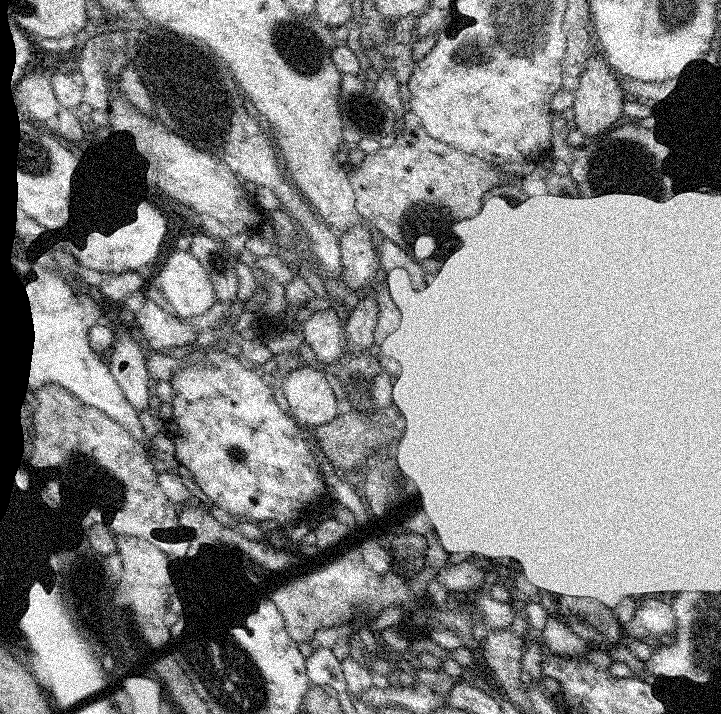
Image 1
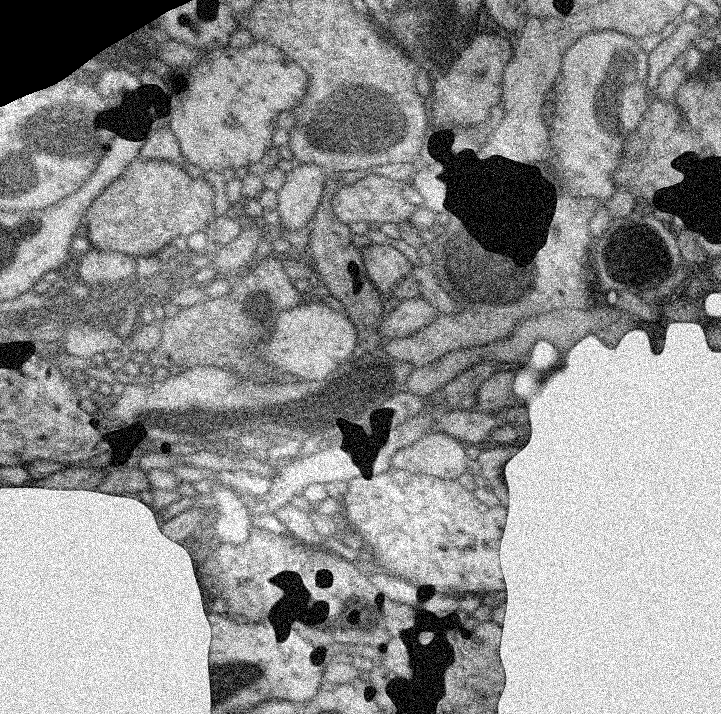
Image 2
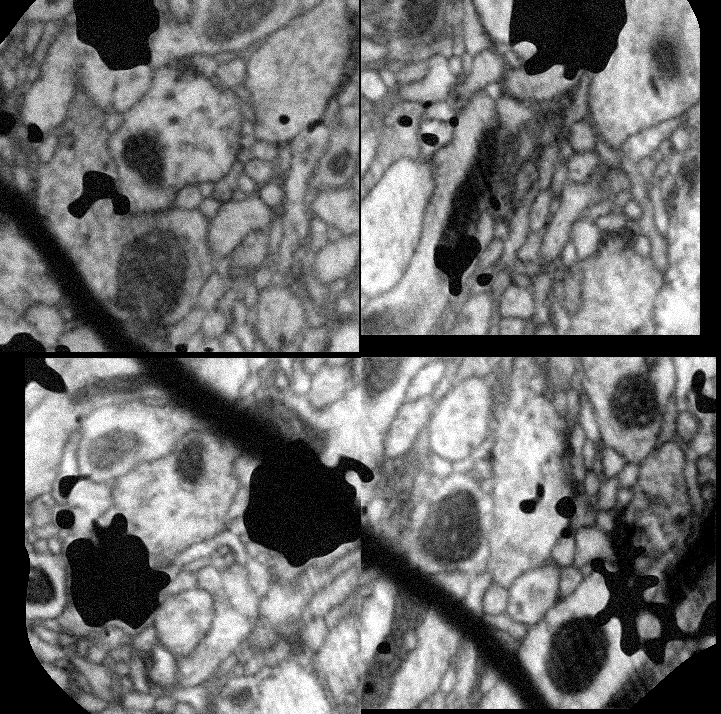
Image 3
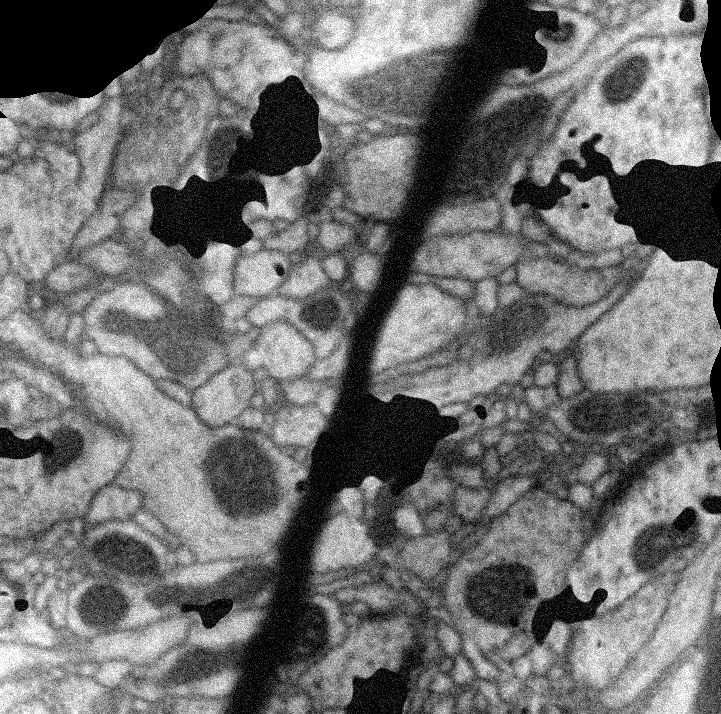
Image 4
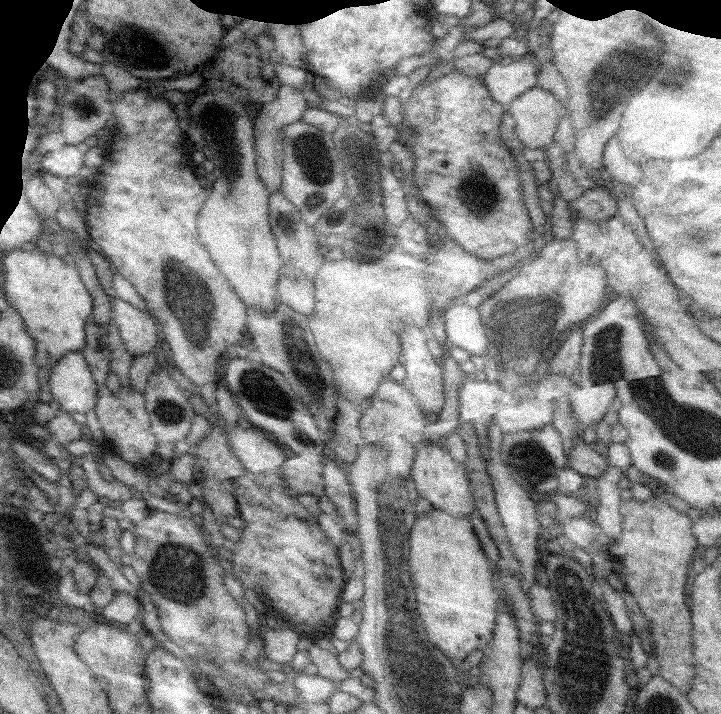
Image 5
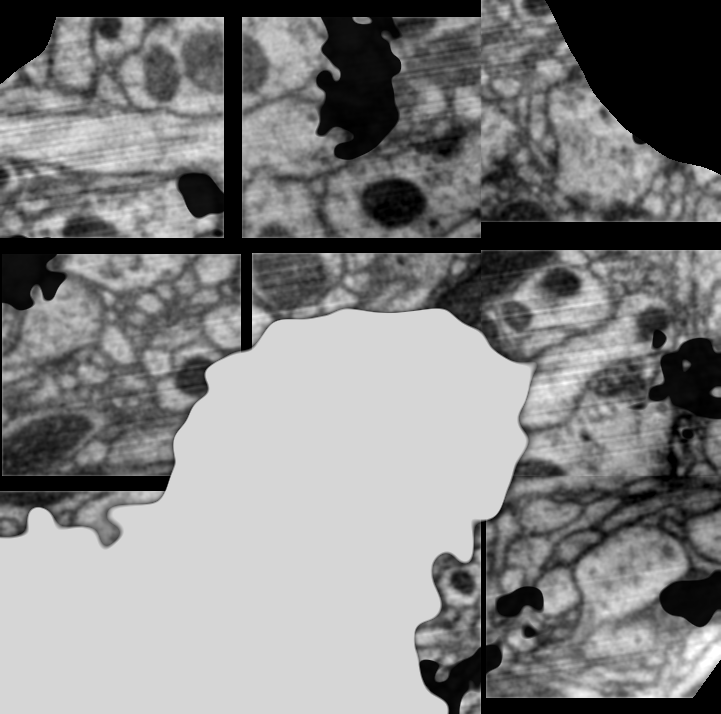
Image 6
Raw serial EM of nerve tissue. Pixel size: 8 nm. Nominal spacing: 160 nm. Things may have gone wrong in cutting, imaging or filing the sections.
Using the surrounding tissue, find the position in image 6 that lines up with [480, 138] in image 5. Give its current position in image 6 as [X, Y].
[455, 160]

